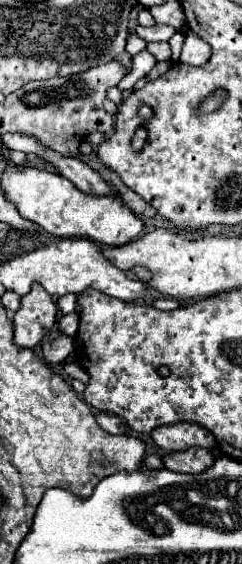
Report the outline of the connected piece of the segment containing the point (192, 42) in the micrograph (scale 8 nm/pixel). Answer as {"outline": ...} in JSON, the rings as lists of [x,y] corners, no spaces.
{"outline":[[[193,31],[185,33],[185,43],[183,43],[183,49],[181,49],[179,62],[192,66],[201,66],[209,61],[211,54],[210,45],[201,39],[199,35],[195,35]]]}

